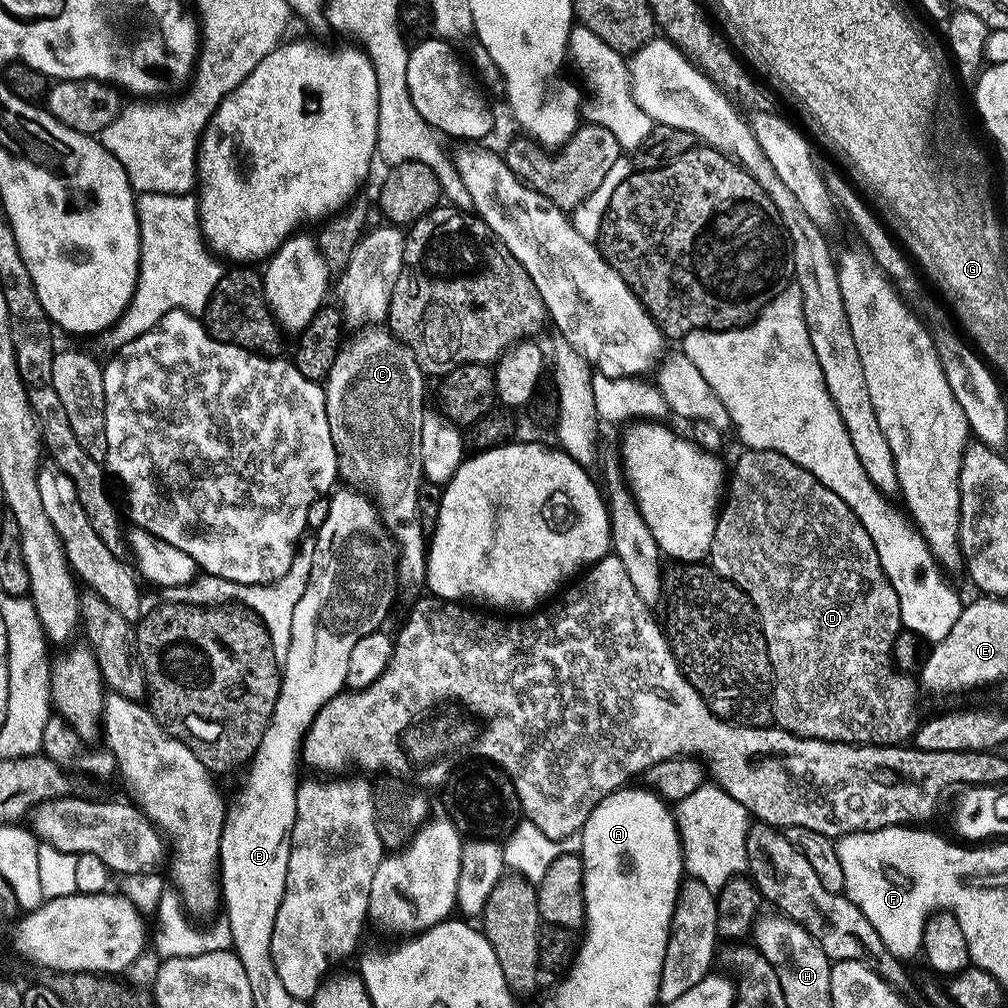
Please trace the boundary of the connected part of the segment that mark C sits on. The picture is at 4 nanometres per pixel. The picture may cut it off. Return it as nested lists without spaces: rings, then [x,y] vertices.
[[[368,328],[343,345],[340,357],[334,362],[332,373],[326,381],[328,413],[336,447],[341,450],[357,448],[356,464],[362,475],[372,479],[383,522],[400,553],[398,575],[401,581],[405,585],[423,585],[428,579],[428,544],[426,532],[424,536],[424,528],[420,525],[420,487],[426,484],[422,462],[422,426],[426,415],[424,403],[428,400],[428,384],[420,369],[423,368],[421,361],[395,332],[384,328]]]

